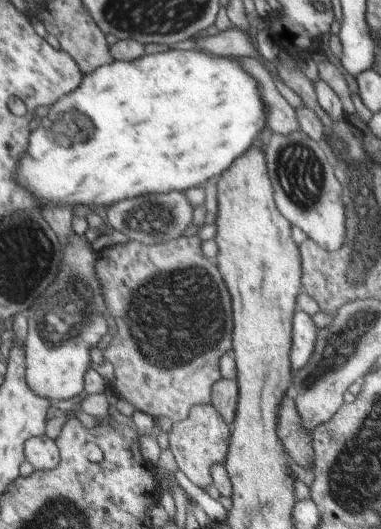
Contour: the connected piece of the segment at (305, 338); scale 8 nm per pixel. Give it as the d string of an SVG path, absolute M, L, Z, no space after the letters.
M296 309L293 322L291 367L297 373L302 367L306 366L317 335L318 329L314 327L310 317L304 311Z

